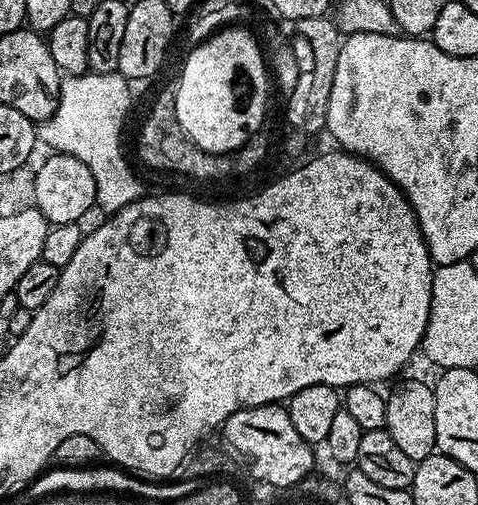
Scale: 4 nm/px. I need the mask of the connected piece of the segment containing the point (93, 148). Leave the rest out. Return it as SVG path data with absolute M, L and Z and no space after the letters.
M118 71L65 76L61 81L61 93L55 114L39 124L39 140L42 145L46 144L54 153L66 152L68 156L79 158L79 162L89 167L95 178L96 207L102 208L105 214L123 210L123 206L140 200L143 195L140 178L133 173L132 166L121 153L121 131L125 128L125 115L129 112L129 88L130 81Z

